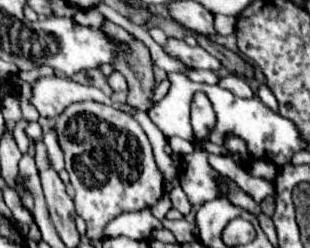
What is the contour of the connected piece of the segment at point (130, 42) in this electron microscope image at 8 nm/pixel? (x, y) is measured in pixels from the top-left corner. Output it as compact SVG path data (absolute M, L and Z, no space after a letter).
M103 20L101 32L107 34L107 38L111 38L113 42L123 42L129 46L127 52L123 50L115 52L115 62L111 62L111 66L113 70L121 72L127 80L129 86L127 102L133 108L149 110L155 80L153 80L153 62L147 46L141 40L137 40L133 34L129 34L125 28L109 20Z

